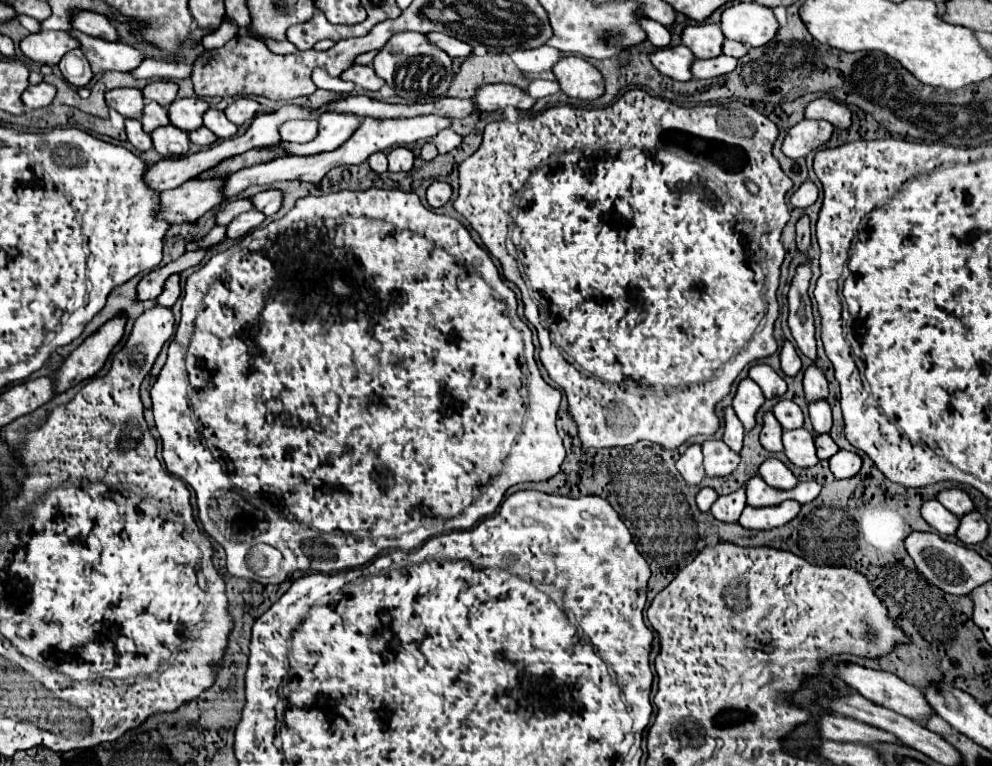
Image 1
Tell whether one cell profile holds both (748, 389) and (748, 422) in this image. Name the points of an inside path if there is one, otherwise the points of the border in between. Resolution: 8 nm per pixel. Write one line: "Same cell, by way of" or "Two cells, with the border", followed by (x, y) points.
Same cell, by way of (748, 409)

